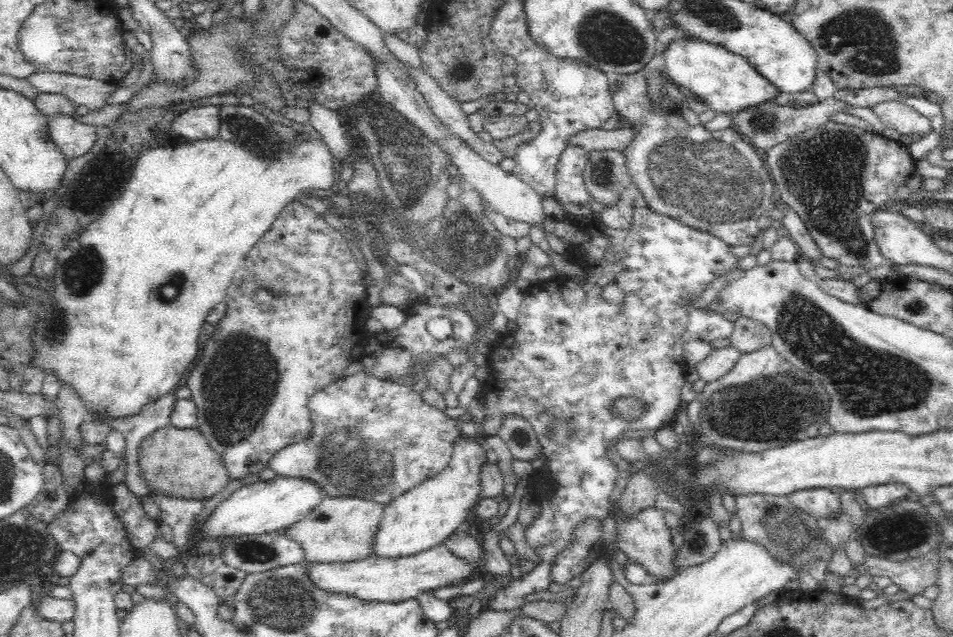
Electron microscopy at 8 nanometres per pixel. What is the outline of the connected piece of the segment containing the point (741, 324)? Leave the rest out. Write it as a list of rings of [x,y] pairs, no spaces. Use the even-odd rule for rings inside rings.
[[[740,317],[734,322],[730,343],[741,354],[760,350],[772,341],[772,333],[768,327],[748,318]]]

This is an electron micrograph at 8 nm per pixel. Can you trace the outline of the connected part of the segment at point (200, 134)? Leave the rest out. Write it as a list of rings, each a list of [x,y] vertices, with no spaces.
[[[219,106],[190,107],[179,114],[171,124],[180,137],[191,141],[219,136]]]

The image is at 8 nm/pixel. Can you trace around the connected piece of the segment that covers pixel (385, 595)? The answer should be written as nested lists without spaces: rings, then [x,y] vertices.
[[[442,543],[418,554],[386,558],[374,554],[352,562],[305,563],[309,578],[320,590],[342,592],[368,602],[400,602],[415,598],[421,592],[465,582],[476,566],[452,554]]]

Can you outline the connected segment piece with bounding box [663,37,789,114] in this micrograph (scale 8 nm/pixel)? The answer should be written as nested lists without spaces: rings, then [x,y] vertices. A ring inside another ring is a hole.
[[[676,38],[664,49],[665,76],[687,94],[694,95],[716,113],[732,114],[744,107],[755,107],[774,99],[789,100],[769,80],[754,69],[743,56],[716,43],[698,38]]]

